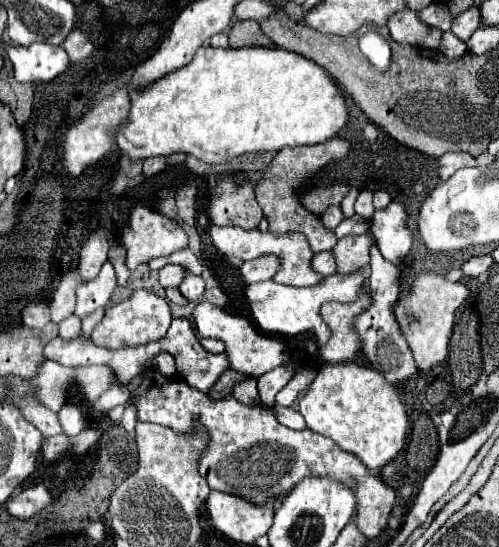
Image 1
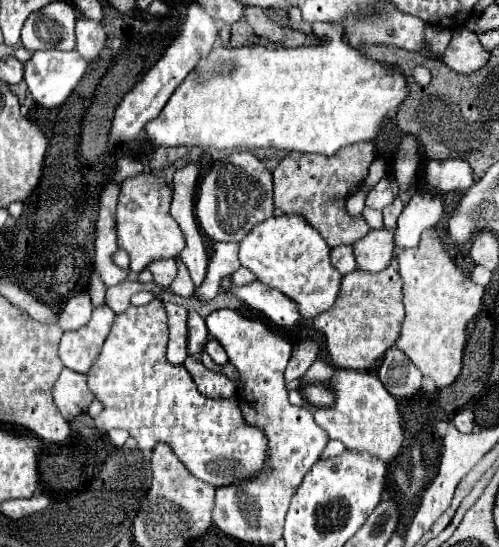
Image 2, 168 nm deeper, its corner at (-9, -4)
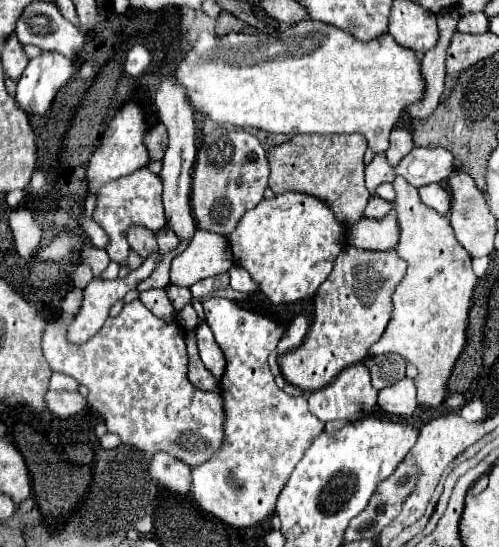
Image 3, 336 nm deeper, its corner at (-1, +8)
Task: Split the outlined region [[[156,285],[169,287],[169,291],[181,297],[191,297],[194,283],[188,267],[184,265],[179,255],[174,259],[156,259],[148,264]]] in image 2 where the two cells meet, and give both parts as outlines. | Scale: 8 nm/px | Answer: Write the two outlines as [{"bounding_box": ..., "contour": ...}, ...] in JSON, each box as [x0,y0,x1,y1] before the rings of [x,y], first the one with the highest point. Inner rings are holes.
[{"bounding_box":[169,255,195,297],"contour":[[[179,255],[174,257],[174,260],[177,265],[177,273],[175,280],[170,284],[169,291],[181,297],[191,297],[195,286],[191,280],[188,267],[184,265]]]},{"bounding_box":[147,259,177,287],"contour":[[[156,259],[148,264],[147,269],[152,273],[156,285],[170,287],[175,280],[177,265],[174,259]]]}]

